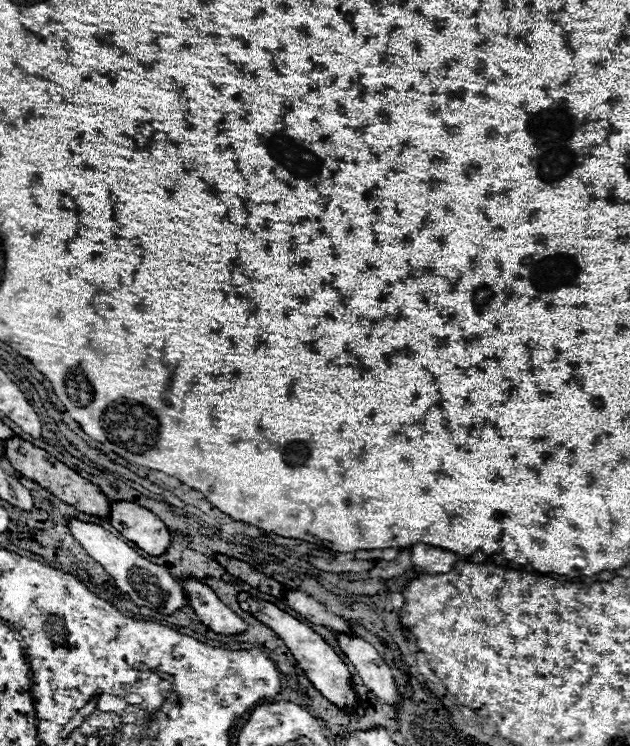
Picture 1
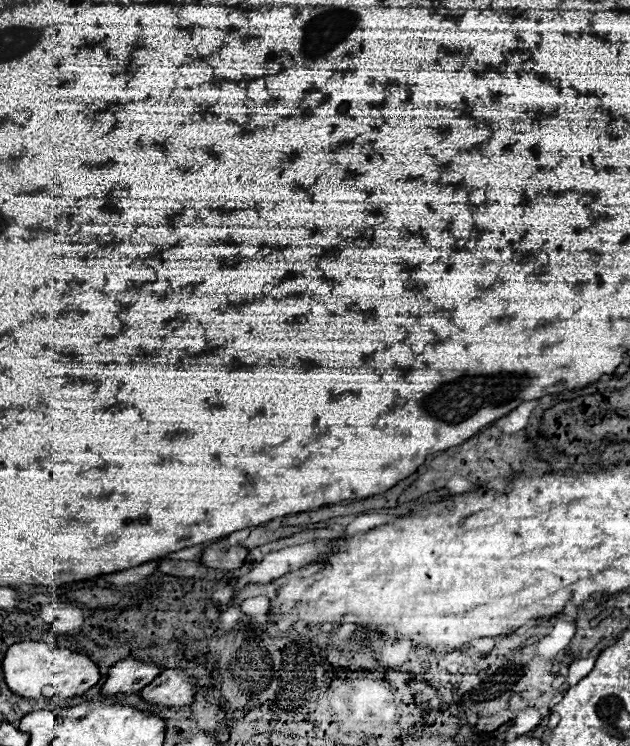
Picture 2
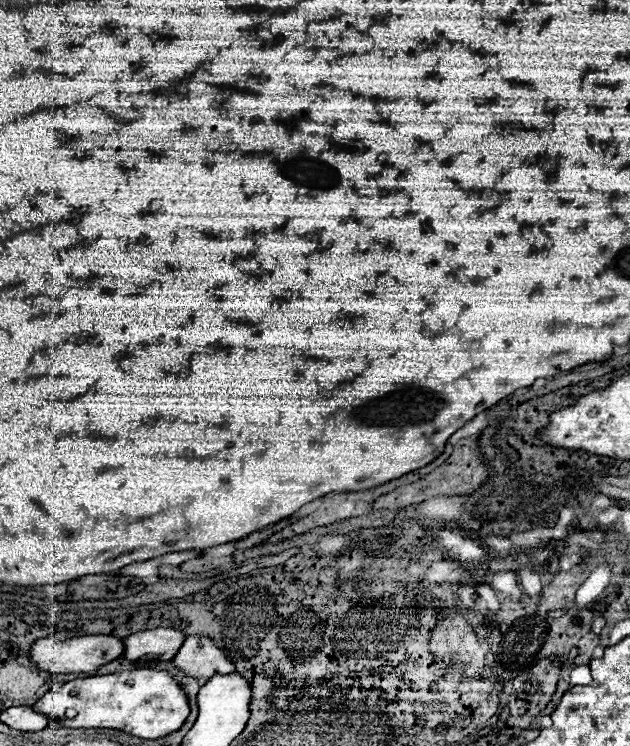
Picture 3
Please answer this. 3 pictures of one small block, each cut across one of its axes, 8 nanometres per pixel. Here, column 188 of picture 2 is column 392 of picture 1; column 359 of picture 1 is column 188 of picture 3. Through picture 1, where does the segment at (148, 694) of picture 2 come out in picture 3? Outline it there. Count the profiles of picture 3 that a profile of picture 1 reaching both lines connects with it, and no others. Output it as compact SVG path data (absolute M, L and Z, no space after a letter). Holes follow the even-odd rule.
M192 634L184 640L182 648L174 658L174 664L186 676L204 678L204 680L208 680L212 672L230 674L236 670L234 662L224 654L224 650L218 648L212 642L212 638L200 634Z

